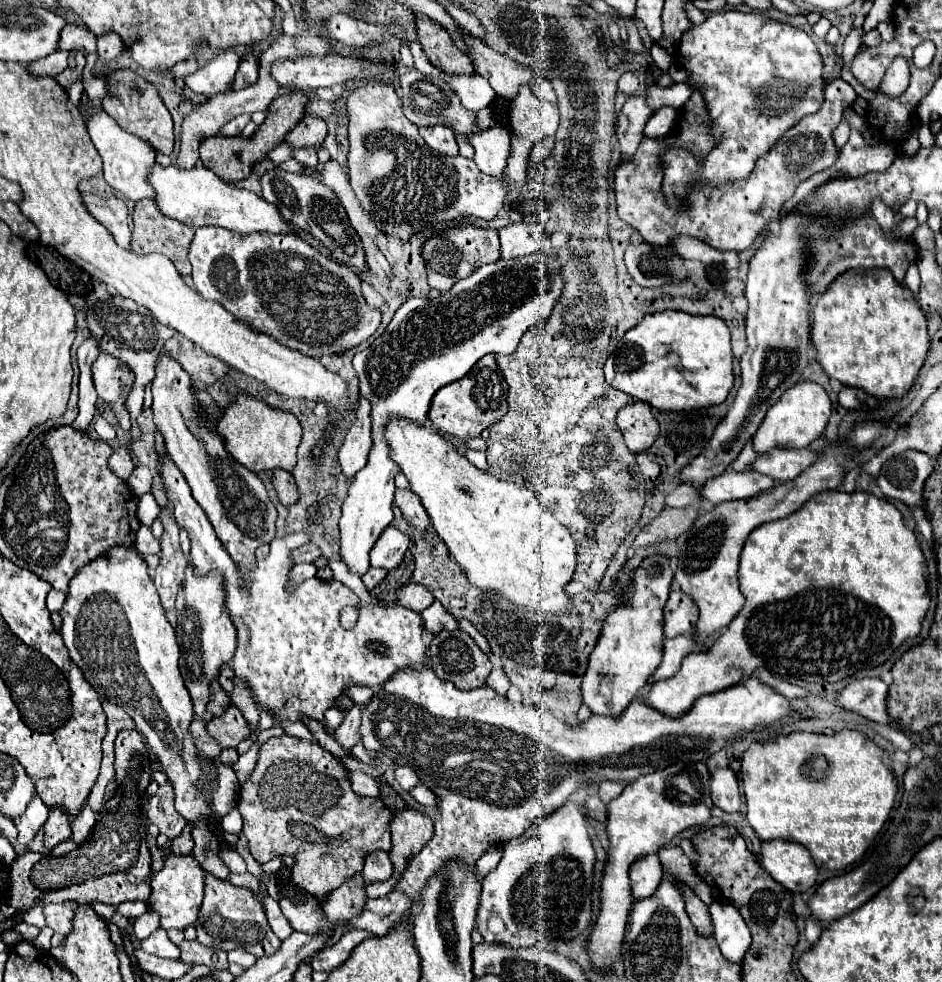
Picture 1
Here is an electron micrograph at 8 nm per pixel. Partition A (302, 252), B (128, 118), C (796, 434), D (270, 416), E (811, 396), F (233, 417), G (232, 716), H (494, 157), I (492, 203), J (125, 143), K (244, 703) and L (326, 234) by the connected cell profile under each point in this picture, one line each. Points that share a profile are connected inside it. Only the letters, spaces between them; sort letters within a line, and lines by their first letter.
A
B
C E
D F
G
H
I
J
K
L

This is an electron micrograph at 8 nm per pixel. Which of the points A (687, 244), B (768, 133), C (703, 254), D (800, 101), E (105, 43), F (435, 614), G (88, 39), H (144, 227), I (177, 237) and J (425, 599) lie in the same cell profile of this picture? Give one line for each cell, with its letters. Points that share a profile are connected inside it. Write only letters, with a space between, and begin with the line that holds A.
A C
B D
E
F
G
H I
J

